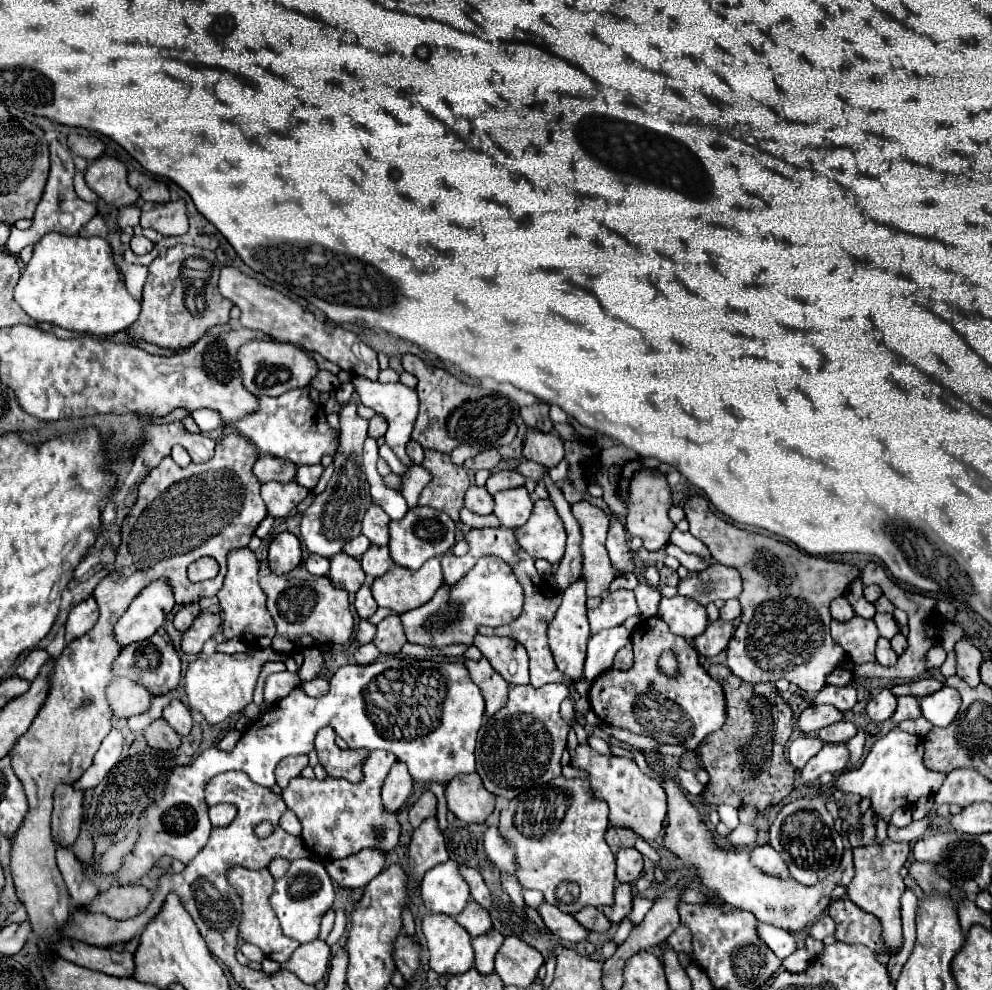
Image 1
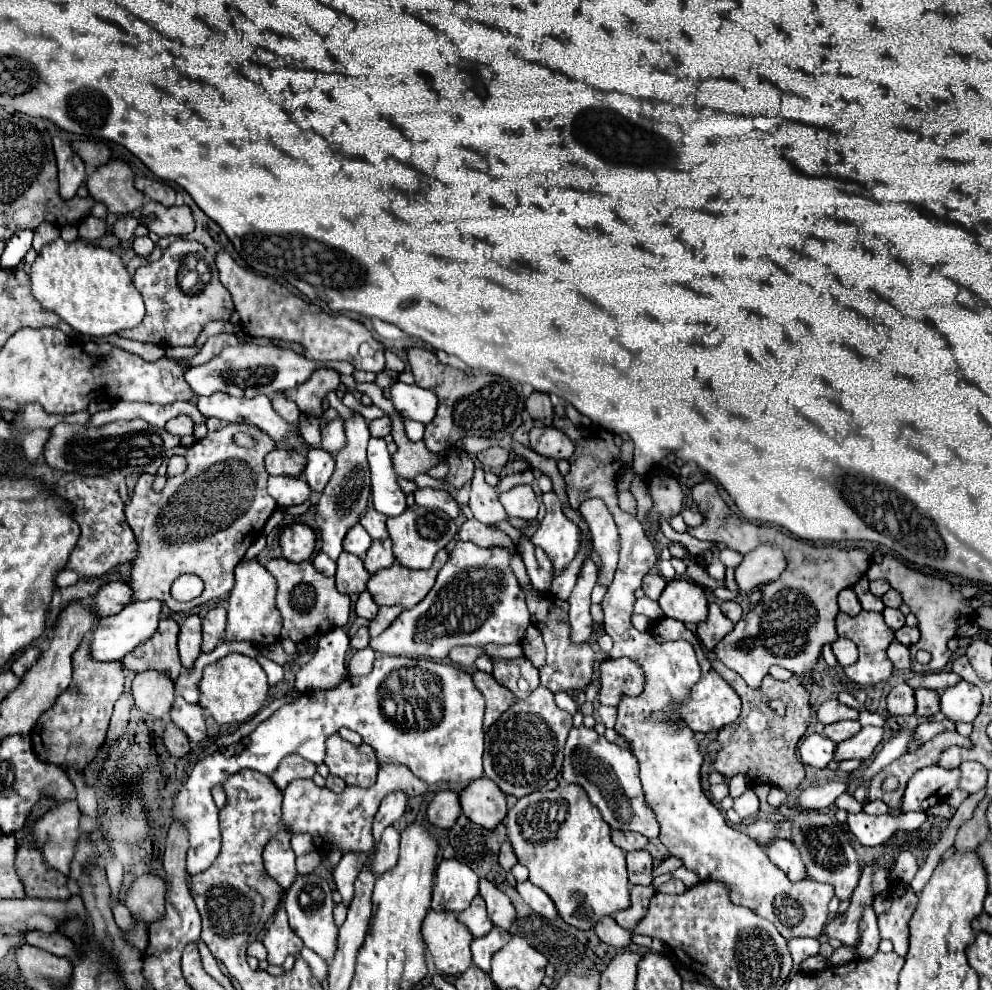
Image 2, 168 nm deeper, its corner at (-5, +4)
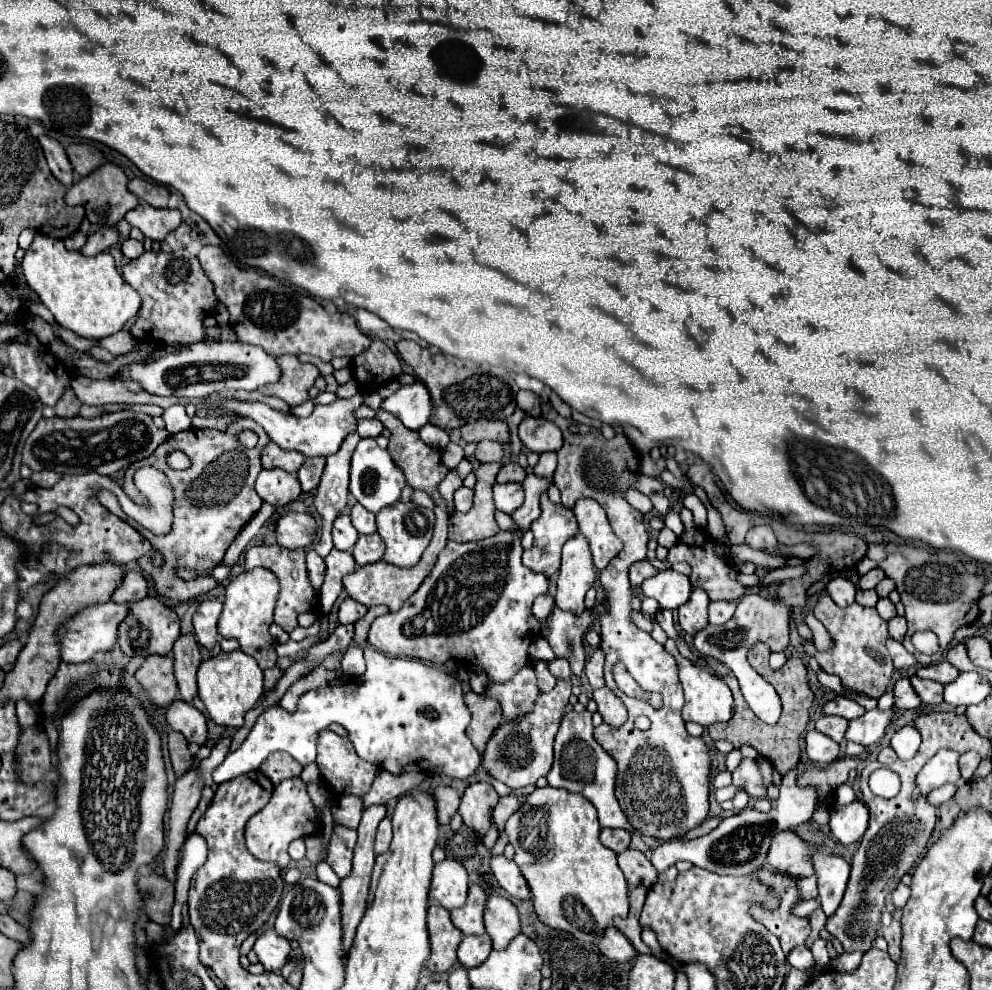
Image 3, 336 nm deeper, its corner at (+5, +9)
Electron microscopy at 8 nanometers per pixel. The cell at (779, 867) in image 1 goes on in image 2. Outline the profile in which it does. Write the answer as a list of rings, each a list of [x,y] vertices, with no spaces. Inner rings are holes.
[[[777,839],[767,847],[767,857],[779,867],[783,869],[783,873],[791,879],[791,881],[801,881],[807,879],[807,869],[801,861],[799,849],[795,847],[795,843],[791,843],[789,839]]]

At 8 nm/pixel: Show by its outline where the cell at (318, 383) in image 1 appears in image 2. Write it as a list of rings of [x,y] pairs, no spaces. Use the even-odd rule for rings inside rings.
[[[321,367],[321,369],[315,369],[303,385],[283,391],[283,395],[291,399],[299,407],[299,411],[313,415],[313,417],[321,417],[323,397],[329,391],[335,391],[337,387],[339,387],[339,373],[333,369]]]

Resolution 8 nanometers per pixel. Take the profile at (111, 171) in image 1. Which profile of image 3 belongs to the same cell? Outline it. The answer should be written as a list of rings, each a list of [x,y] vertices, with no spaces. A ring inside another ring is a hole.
[[[105,162],[103,166],[99,166],[99,170],[93,170],[87,178],[81,178],[79,182],[75,182],[71,186],[71,190],[67,192],[67,204],[69,206],[77,206],[77,204],[83,204],[85,206],[85,216],[89,218],[89,222],[97,228],[103,228],[103,226],[115,226],[129,210],[133,210],[139,200],[133,192],[127,190],[127,176],[125,172],[111,164],[111,162]]]

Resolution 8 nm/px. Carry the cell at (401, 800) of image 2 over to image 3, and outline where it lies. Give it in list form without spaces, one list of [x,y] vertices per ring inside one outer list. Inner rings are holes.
[[[375,804],[375,806],[369,806],[365,808],[363,812],[363,818],[361,818],[361,824],[357,828],[359,832],[359,840],[357,840],[357,846],[355,846],[355,856],[353,856],[353,870],[347,878],[341,880],[341,886],[339,886],[339,892],[341,892],[341,924],[343,924],[343,960],[347,958],[347,952],[351,948],[351,942],[355,938],[355,930],[357,930],[357,924],[359,920],[363,918],[365,914],[365,906],[367,906],[367,894],[369,894],[369,882],[371,882],[371,870],[373,870],[373,862],[375,862],[375,854],[373,854],[373,840],[375,840],[375,830],[377,830],[377,824],[385,818],[387,814],[387,808],[385,804]]]

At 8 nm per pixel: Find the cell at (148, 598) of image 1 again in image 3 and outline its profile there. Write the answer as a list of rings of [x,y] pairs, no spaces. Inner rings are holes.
[[[105,602],[99,606],[91,606],[81,610],[75,618],[71,618],[65,626],[61,626],[59,636],[61,636],[61,658],[65,662],[87,662],[91,660],[97,652],[107,652],[117,644],[117,628],[123,618],[127,618],[127,604],[115,604],[115,602]]]

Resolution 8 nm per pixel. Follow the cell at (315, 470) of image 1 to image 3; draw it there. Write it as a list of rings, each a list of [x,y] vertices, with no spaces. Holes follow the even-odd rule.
[[[319,456],[319,458],[305,458],[303,466],[297,472],[297,478],[301,482],[303,492],[313,492],[317,488],[323,468],[325,468],[325,458],[323,456]]]

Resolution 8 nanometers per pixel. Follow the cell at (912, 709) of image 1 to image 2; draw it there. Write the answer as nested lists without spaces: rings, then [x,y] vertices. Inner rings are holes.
[[[917,689],[915,691],[917,699],[917,715],[937,715],[941,711],[939,707],[939,693],[933,689]]]

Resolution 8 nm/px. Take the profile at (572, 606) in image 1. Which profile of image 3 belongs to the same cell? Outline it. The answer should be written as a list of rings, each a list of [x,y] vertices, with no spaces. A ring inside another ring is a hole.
[[[577,534],[563,546],[555,604],[561,610],[583,614],[585,592],[593,586],[593,582],[595,582],[595,570],[591,562],[591,552],[587,540],[581,534]]]

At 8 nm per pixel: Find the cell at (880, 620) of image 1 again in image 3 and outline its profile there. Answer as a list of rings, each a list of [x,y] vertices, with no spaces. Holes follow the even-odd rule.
[[[881,598],[877,602],[877,612],[879,612],[879,616],[883,620],[891,620],[895,616],[895,606],[893,606],[893,602],[889,598]]]

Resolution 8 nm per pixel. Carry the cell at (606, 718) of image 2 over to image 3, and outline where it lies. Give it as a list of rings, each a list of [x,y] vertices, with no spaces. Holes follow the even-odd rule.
[[[599,688],[591,696],[597,702],[597,712],[603,716],[605,724],[611,726],[621,726],[627,720],[627,710],[623,702],[607,688]]]

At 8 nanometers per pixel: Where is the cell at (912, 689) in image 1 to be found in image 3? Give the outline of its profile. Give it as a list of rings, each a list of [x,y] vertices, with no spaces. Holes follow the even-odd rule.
[[[939,662],[933,666],[921,666],[917,668],[915,676],[919,678],[927,678],[927,680],[935,680],[939,684],[949,684],[959,676],[959,670],[955,666],[951,666],[949,662]]]

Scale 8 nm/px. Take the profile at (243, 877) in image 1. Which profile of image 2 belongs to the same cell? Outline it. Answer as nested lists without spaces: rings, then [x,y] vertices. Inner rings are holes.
[[[277,909],[273,923],[267,931],[267,935],[263,937],[263,945],[267,949],[267,961],[269,965],[283,965],[287,955],[297,955],[303,947],[301,939],[291,931],[289,923],[287,923],[287,913],[283,909]]]

